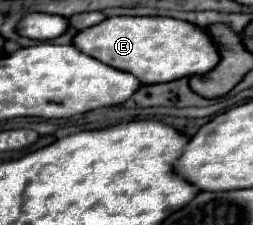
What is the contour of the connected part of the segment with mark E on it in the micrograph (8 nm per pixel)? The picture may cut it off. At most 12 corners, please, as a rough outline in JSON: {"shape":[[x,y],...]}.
{"shape":[[105,18],[73,46],[143,86],[219,62],[203,28]]}

